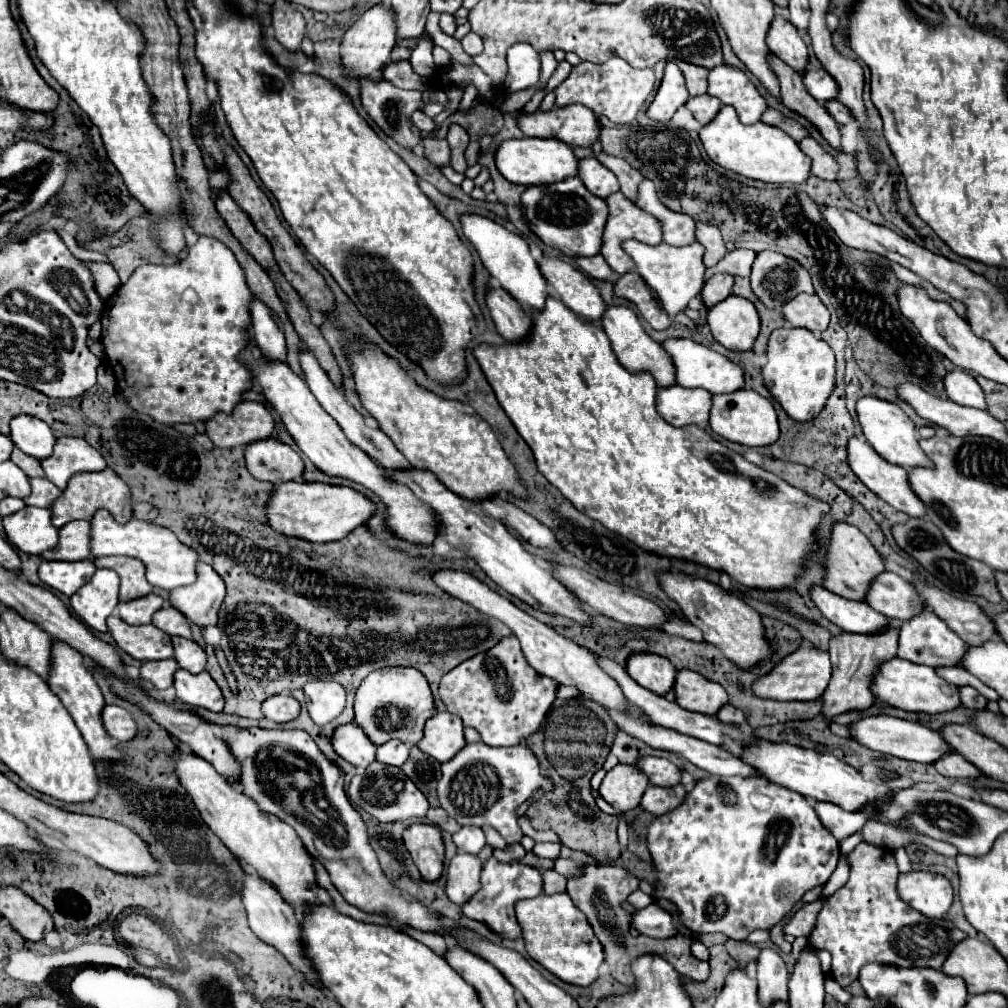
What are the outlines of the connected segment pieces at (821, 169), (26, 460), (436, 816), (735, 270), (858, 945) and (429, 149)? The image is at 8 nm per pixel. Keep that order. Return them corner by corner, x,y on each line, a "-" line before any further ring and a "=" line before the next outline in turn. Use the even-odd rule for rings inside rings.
807,136
799,142
799,146
813,160
813,168
811,168
813,176
819,176
819,178
825,178
825,180
835,180
837,178
839,162
815,138
=
15,448
13,450
13,454
11,454
11,460
29,476
29,478
45,478
45,474
43,474
43,468
41,468
41,464
39,464
39,460
35,460
35,458
31,458
31,456
27,456
25,452
21,452
19,448
=
429,808
427,818
429,818
431,824
435,824
435,826
439,826
441,830
447,830
447,832
451,832
451,834
455,834
455,832
461,828
453,818
447,816
447,812
445,812
443,808
=
733,250
723,260
719,260
719,264
713,266
709,272
727,272
731,276
735,276
735,274
739,274
739,276
747,274
749,276
753,260
755,260
753,250
=
861,842
851,854
847,854
847,860
851,866
849,880
831,898
827,898
809,936
813,946
833,954
833,978
841,986
849,986
857,980
859,970
871,962
941,970
947,954
967,934
945,918
933,920
919,914
899,898
899,868
891,850
=
427,136
425,142
425,156
435,164
435,166
445,166
449,164
451,160
451,148
449,148
449,142
443,140
443,138
431,138

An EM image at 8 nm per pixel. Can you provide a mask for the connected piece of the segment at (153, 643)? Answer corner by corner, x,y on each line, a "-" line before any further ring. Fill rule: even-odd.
109,616
107,626
117,646
141,662
165,660
173,656
171,636
167,636
163,630
159,630
153,624
131,626
117,616

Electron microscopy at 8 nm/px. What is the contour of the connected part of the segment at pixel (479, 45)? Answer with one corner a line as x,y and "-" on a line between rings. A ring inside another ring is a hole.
469,32
465,38
461,40
463,50
469,54
469,56
477,56
483,52
483,40
479,38
479,34
475,32

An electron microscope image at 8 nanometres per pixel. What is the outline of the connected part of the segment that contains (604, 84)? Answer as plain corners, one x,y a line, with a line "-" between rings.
611,58
603,64
593,64
593,62
579,62
573,66
571,74
559,84
555,92
555,106
571,106
571,104
583,104
591,108
597,116
607,116
615,124
631,124
645,104
647,96
655,88
655,72
653,68
643,68
635,70
631,64
623,62
621,58

